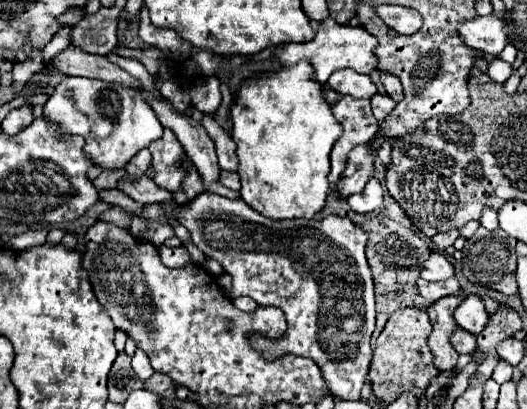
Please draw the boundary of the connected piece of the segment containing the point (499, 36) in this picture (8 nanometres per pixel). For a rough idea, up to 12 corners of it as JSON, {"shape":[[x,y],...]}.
{"shape":[[475,16],[459,24],[465,46],[497,54],[505,48],[503,22]]}

